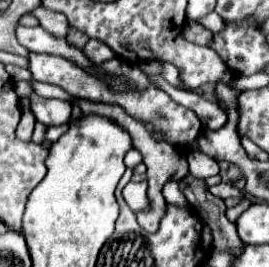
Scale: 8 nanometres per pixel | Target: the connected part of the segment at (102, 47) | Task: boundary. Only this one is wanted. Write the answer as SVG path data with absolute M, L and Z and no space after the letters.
M88 40L88 44L84 46L84 52L86 52L86 56L92 60L92 62L96 62L96 64L102 64L102 62L106 62L106 60L112 60L114 56L116 56L116 52L112 50L112 48L108 48L104 42L100 42L100 40Z

